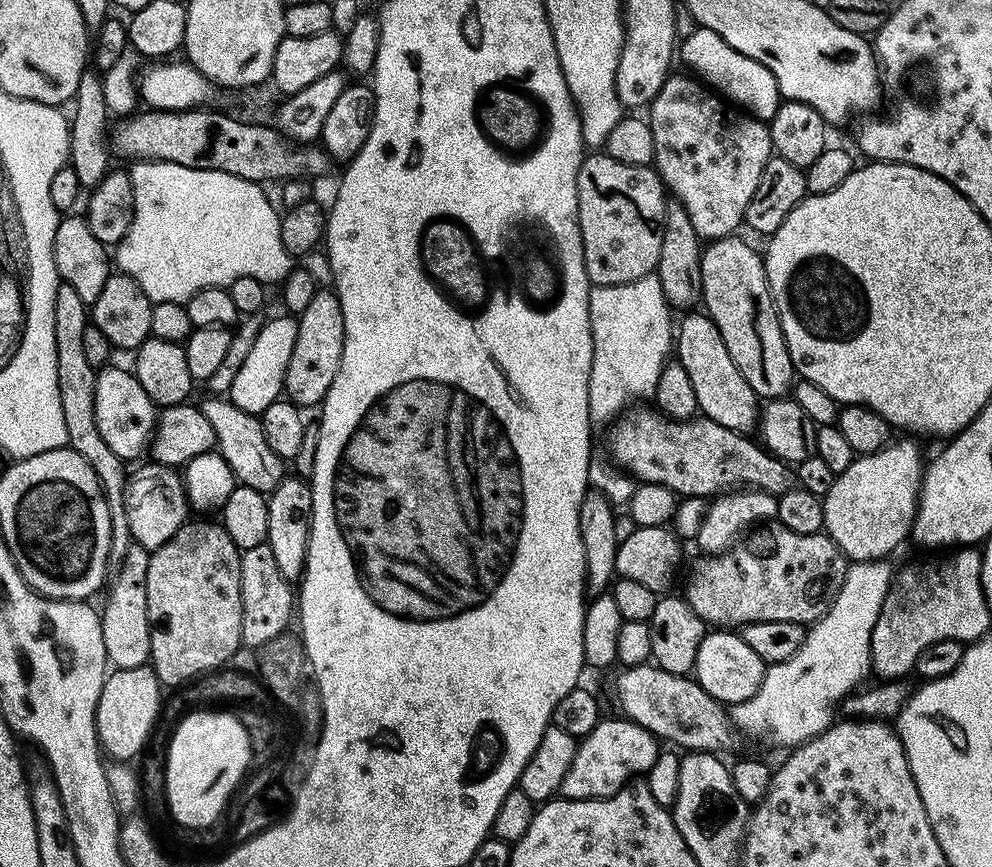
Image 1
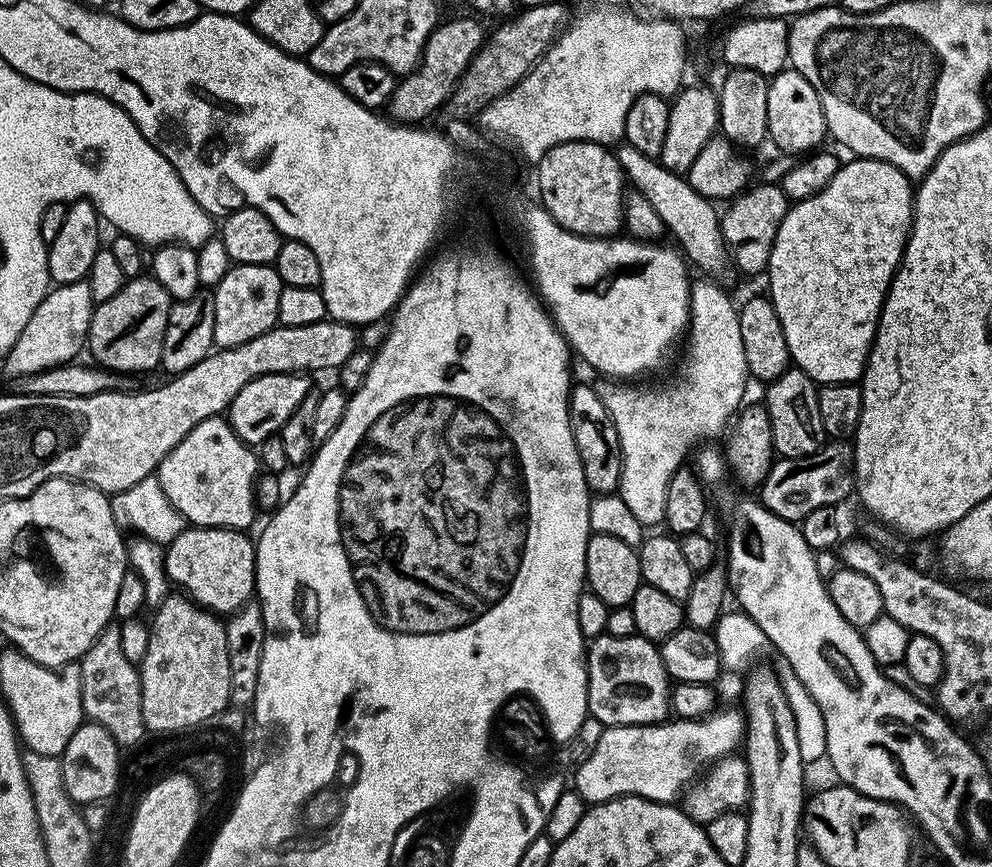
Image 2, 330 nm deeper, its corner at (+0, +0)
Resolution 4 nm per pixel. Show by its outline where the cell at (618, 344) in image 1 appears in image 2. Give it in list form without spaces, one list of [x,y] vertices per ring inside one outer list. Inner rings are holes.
[[[693,279],[688,289],[688,349],[684,352],[684,376],[678,377],[676,384],[662,390],[643,388],[640,382],[604,382],[598,388],[602,402],[614,422],[614,430],[618,430],[622,454],[622,478],[618,495],[630,506],[631,513],[643,526],[664,524],[666,486],[670,486],[670,478],[685,463],[684,455],[694,444],[711,441],[708,440],[711,436],[718,435],[720,431],[723,433],[729,427],[730,421],[745,403],[744,387],[750,384],[737,301],[728,297],[722,285],[712,281],[715,279],[700,279],[704,280]]]

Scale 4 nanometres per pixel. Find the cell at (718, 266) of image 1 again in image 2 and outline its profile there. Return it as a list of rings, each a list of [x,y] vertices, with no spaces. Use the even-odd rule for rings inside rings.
[[[627,142],[621,143],[615,153],[627,183],[635,191],[646,194],[646,202],[650,202],[658,218],[662,218],[667,235],[677,240],[675,243],[685,261],[693,269],[701,268],[704,274],[716,274],[712,272],[720,272],[724,267],[727,269],[730,264],[728,246],[720,233],[720,216],[712,209],[715,208],[713,201],[695,192],[681,173],[666,170],[659,159],[642,154],[642,150],[634,150],[634,146]]]

